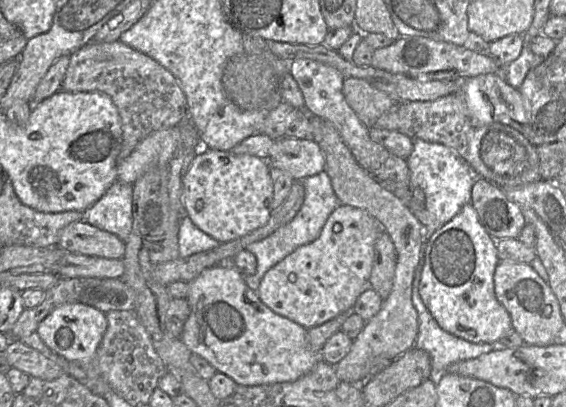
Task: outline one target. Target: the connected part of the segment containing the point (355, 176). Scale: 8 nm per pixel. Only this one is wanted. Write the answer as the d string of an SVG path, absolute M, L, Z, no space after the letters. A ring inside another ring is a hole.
M323 121L323 135L319 146L324 155L324 171L330 177L340 203L368 212L389 234L397 253L391 293L383 300L379 312L365 322L362 331L353 340L350 352L335 365L339 379L360 385L399 355L413 348L416 343L418 314L412 301L412 286L424 242L424 226L406 204L357 163L337 129L329 122Z

